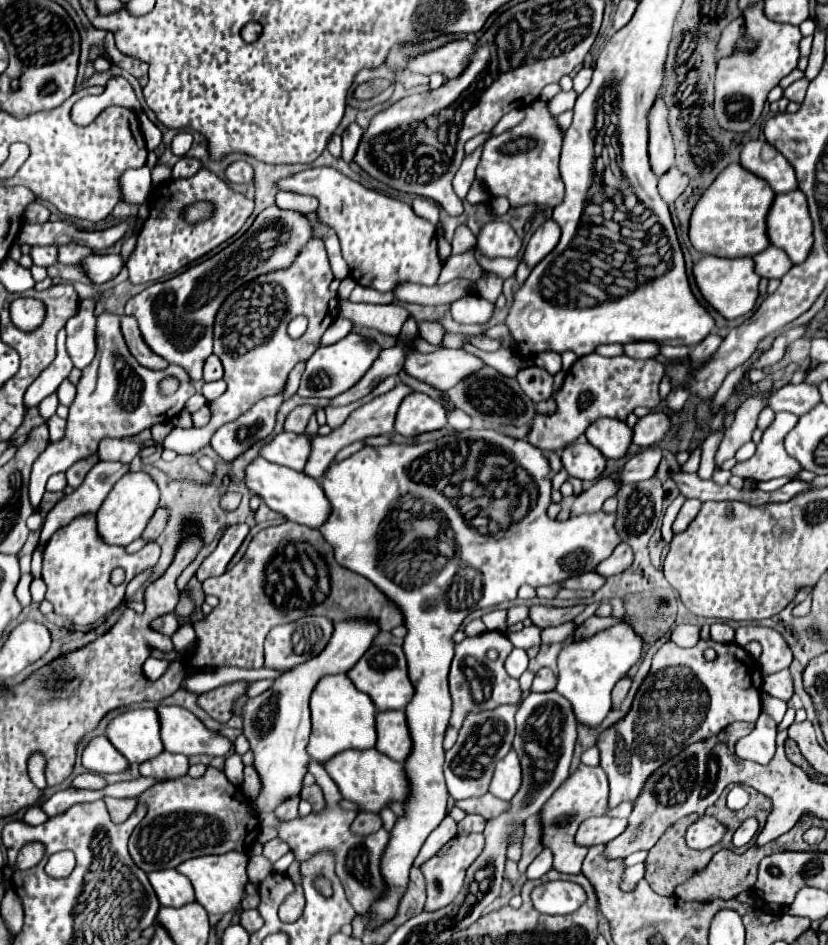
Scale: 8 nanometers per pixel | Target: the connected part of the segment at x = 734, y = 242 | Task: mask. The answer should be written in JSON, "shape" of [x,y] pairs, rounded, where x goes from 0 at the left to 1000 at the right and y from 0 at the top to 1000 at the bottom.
{"shape":[[[894,172],[879,175],[870,187],[853,200],[850,208],[841,215],[833,230],[833,255],[848,270],[867,272],[911,272],[928,259],[925,230],[935,215],[937,204],[932,198],[906,181],[899,181]]]}

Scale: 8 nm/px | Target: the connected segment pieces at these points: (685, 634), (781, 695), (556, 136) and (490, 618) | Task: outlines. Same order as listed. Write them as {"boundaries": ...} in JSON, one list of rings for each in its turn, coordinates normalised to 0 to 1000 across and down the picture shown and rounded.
{"boundaries":[[[[819,661],[812,668],[812,676],[819,685],[838,685],[845,678],[845,663],[843,661]]],[[[952,708],[947,710],[940,710],[940,712],[932,712],[932,714],[925,714],[923,716],[923,723],[920,723],[920,729],[940,740],[947,740],[952,742],[959,733],[959,727],[957,727],[957,714]]],[[[650,105],[638,111],[638,120],[630,130],[587,149],[572,189],[585,194],[594,208],[611,208],[618,219],[630,219],[638,215],[671,219],[681,211],[681,194],[674,181],[679,149],[681,139],[664,120],[662,109]]],[[[597,644],[597,647],[592,647],[592,649],[587,649],[587,651],[582,651],[582,657],[585,657],[585,661],[592,666],[592,668],[597,668],[597,666],[611,666],[611,651],[614,651],[614,647],[609,647],[609,644]]]]}

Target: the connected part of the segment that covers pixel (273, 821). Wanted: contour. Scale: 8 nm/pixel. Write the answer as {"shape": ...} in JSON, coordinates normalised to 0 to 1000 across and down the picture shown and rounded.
{"shape":[[[376,805],[372,810],[372,817],[380,821],[382,829],[389,834],[390,841],[396,848],[396,856],[391,856],[391,860],[386,860],[386,862],[372,862],[367,867],[355,867],[355,869],[341,869],[331,862],[331,859],[314,861],[314,874],[336,877],[336,886],[345,888],[345,892],[350,894],[350,901],[355,903],[360,913],[374,911],[377,905],[382,905],[389,898],[399,898],[406,909],[406,926],[418,943],[423,958],[428,960],[428,964],[432,968],[442,968],[447,964],[447,960],[457,951],[461,951],[466,945],[466,932],[459,922],[459,911],[461,911],[464,898],[469,894],[469,881],[461,877],[454,884],[444,884],[444,886],[425,884],[420,875],[431,863],[431,859],[408,854],[408,848],[413,846],[411,837],[406,835],[405,828],[394,818],[388,807]]]}

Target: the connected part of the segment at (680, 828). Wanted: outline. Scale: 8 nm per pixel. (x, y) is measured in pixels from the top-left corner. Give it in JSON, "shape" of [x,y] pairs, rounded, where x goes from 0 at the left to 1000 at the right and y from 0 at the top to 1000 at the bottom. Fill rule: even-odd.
{"shape":[[[831,862],[821,869],[816,869],[804,881],[802,886],[797,886],[797,890],[785,898],[785,905],[780,909],[780,932],[785,934],[785,939],[795,945],[795,947],[814,947],[814,941],[816,937],[821,937],[826,930],[833,930],[836,924],[841,922],[848,922],[857,907],[865,903],[865,898],[870,898],[870,892],[857,896],[857,898],[850,898],[850,901],[841,901],[841,898],[833,898],[829,892],[826,892],[826,884],[829,884],[829,877],[843,869],[845,862]]]}

